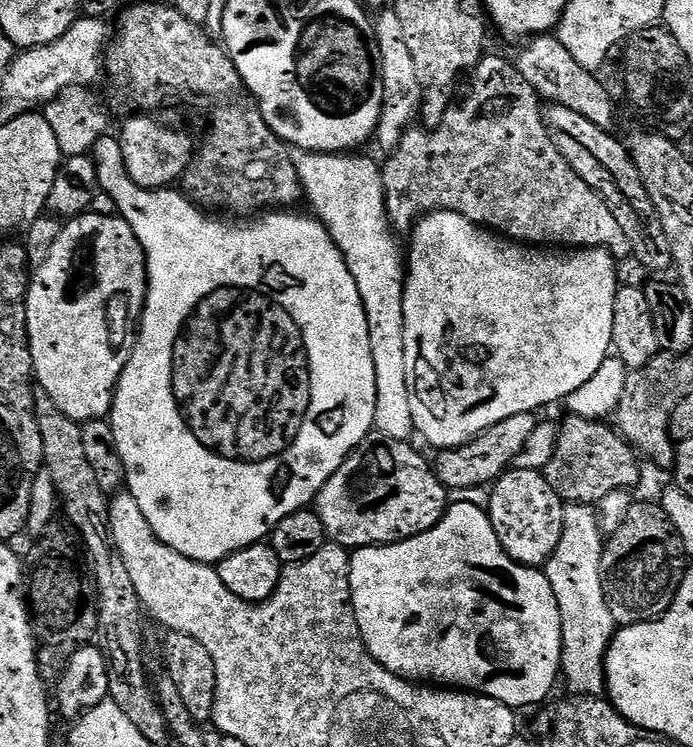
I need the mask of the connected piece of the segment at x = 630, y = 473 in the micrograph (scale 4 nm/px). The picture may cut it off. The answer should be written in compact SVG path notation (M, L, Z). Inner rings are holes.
M569 415L565 422L554 436L554 451L551 460L546 467L546 479L548 485L552 487L552 492L556 499L565 505L576 504L572 506L595 506L599 500L608 494L614 494L621 490L632 490L642 473L641 467L638 467L636 459L637 453L633 451L627 440L616 436L607 428L607 423L597 422L595 420L583 420L577 416Z

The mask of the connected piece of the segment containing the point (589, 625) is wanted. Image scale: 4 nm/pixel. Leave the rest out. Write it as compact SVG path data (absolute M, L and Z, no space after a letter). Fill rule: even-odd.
M576 510L572 517L567 517L562 531L559 533L556 548L552 551L546 564L542 568L542 576L552 594L556 615L558 617L558 640L562 645L558 660L562 665L562 676L569 680L576 688L596 688L602 684L602 665L604 654L608 649L608 642L614 635L614 621L604 604L604 595L600 589L600 553L602 540L592 536L588 527L593 526L594 520L587 511Z

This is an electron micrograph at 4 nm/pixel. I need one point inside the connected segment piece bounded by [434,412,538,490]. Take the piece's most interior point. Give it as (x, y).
(484, 460)

